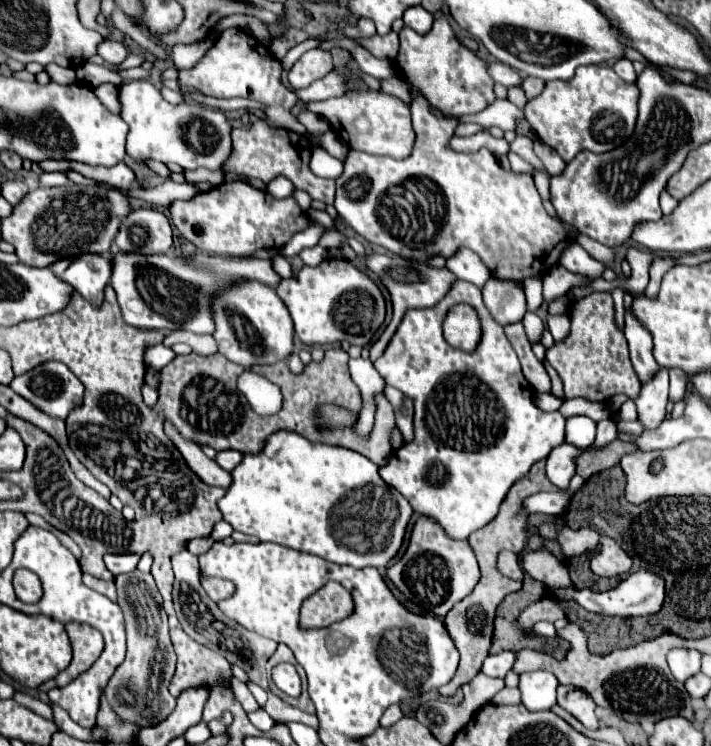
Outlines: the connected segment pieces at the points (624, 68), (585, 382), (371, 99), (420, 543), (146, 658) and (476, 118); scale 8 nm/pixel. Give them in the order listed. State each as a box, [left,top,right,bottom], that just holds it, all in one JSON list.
[[613,59,637,83],[545,293,641,403],[305,91,415,159],[387,515,479,617],[105,569,177,727],[459,99,523,131]]

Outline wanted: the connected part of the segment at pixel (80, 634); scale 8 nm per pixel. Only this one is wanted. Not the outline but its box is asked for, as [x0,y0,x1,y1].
[41,623,103,691]

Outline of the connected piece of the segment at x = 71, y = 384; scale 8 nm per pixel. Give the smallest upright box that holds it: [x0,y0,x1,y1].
[9,361,83,419]

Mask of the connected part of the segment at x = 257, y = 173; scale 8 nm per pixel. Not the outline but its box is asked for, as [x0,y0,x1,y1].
[223,121,335,205]

